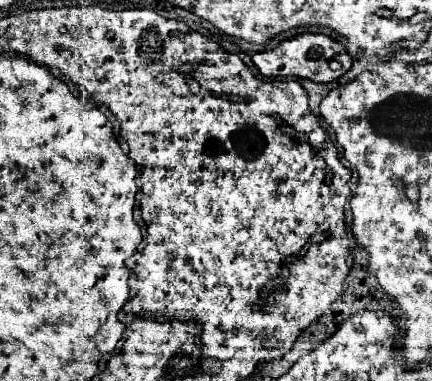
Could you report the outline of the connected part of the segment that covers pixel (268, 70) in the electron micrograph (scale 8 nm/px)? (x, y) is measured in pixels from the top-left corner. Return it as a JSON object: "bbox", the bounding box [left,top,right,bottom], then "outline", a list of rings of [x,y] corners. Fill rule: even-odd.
{"bbox":[252,33,352,83],"outline":[[[302,33],[288,41],[282,41],[278,47],[270,51],[254,53],[252,61],[264,77],[300,77],[300,79],[310,79],[316,83],[332,83],[340,79],[352,67],[350,55],[344,51],[344,47],[338,41],[326,35],[316,35],[316,33]],[[330,61],[338,61],[340,69],[338,71],[330,69]]]}

